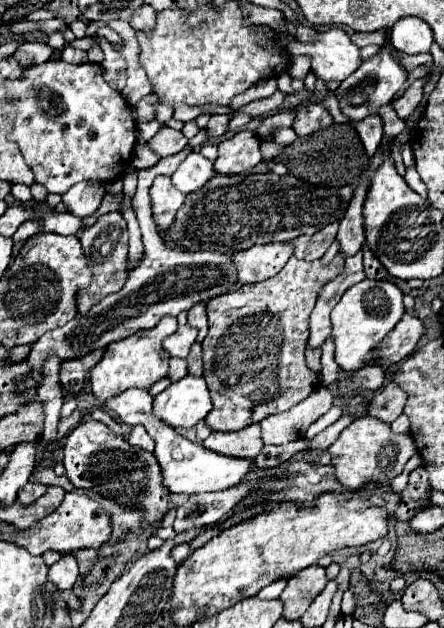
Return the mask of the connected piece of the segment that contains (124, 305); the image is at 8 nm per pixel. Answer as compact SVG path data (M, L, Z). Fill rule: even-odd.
M185 146L179 154L161 158L153 168L139 172L139 186L133 196L133 208L135 208L135 214L137 214L137 220L141 226L143 246L145 246L141 264L129 272L129 280L125 282L125 286L119 292L103 298L87 314L77 314L65 326L49 330L37 342L31 344L31 354L29 354L31 374L27 378L27 382L31 382L31 386L39 384L39 372L41 372L43 360L49 356L49 352L59 356L61 360L79 358L91 350L103 348L109 342L115 342L115 340L131 334L131 330L155 326L155 322L159 322L159 318L163 318L163 316L177 316L179 312L189 310L191 306L195 306L199 302L207 302L209 298L219 296L237 284L237 270L227 254L169 250L163 244L163 240L155 228L151 202L149 202L151 182L157 175L171 176L179 166L179 162L184 160L189 152L192 152L192 149Z

